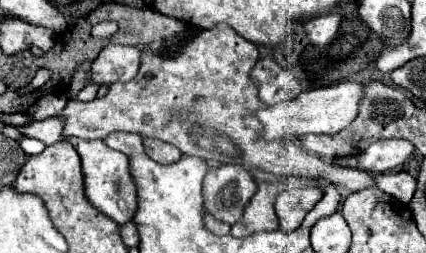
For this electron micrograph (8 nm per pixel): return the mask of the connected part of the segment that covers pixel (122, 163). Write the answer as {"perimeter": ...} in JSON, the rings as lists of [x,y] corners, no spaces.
{"perimeter":[[[68,138],[66,142],[70,142],[76,152],[82,158],[82,170],[84,170],[84,190],[86,190],[86,198],[90,200],[90,204],[98,210],[102,210],[106,216],[110,216],[112,220],[116,220],[118,224],[126,224],[132,222],[138,206],[136,206],[136,198],[138,198],[138,188],[136,182],[130,174],[130,160],[126,154],[116,152],[112,148],[108,148],[102,140],[82,140],[82,138]]]}

